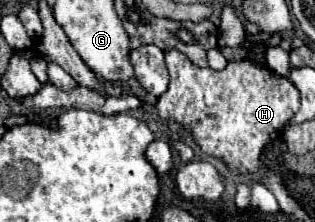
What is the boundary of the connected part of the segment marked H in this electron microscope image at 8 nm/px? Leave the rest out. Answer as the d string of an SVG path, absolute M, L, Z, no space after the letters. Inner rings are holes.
M169 50L165 64L171 74L171 84L157 100L159 116L189 126L203 152L223 158L235 172L257 172L265 144L275 140L281 128L299 110L299 90L295 84L249 60L229 62L217 72L191 64L179 50Z

